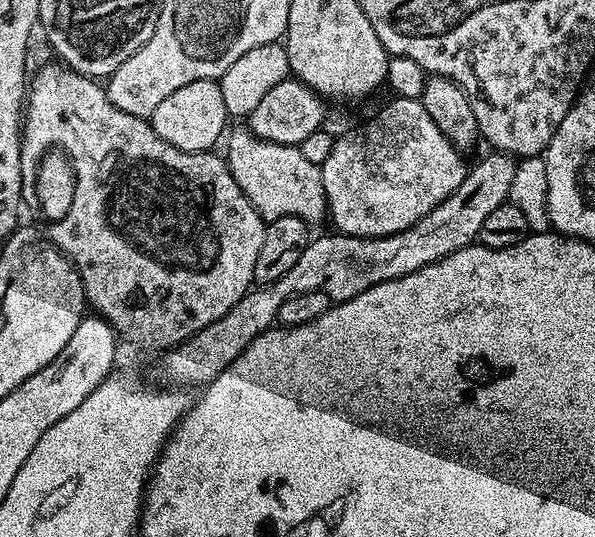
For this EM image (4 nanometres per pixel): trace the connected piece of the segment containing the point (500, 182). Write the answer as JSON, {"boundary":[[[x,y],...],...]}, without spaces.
{"boundary":[[[489,152],[486,158],[472,163],[466,173],[463,184],[447,196],[427,216],[423,216],[411,228],[398,234],[388,234],[382,238],[360,238],[340,232],[325,234],[322,238],[314,237],[303,256],[277,282],[270,286],[251,288],[219,320],[207,324],[201,331],[195,332],[186,342],[174,346],[162,353],[161,374],[168,385],[173,388],[204,387],[212,382],[219,372],[226,370],[264,330],[270,329],[277,322],[279,308],[297,294],[326,294],[334,303],[346,302],[367,288],[375,288],[381,282],[395,280],[443,260],[464,246],[472,246],[481,237],[483,220],[495,212],[504,202],[509,201],[511,180],[515,177],[517,162],[510,155]]]}

